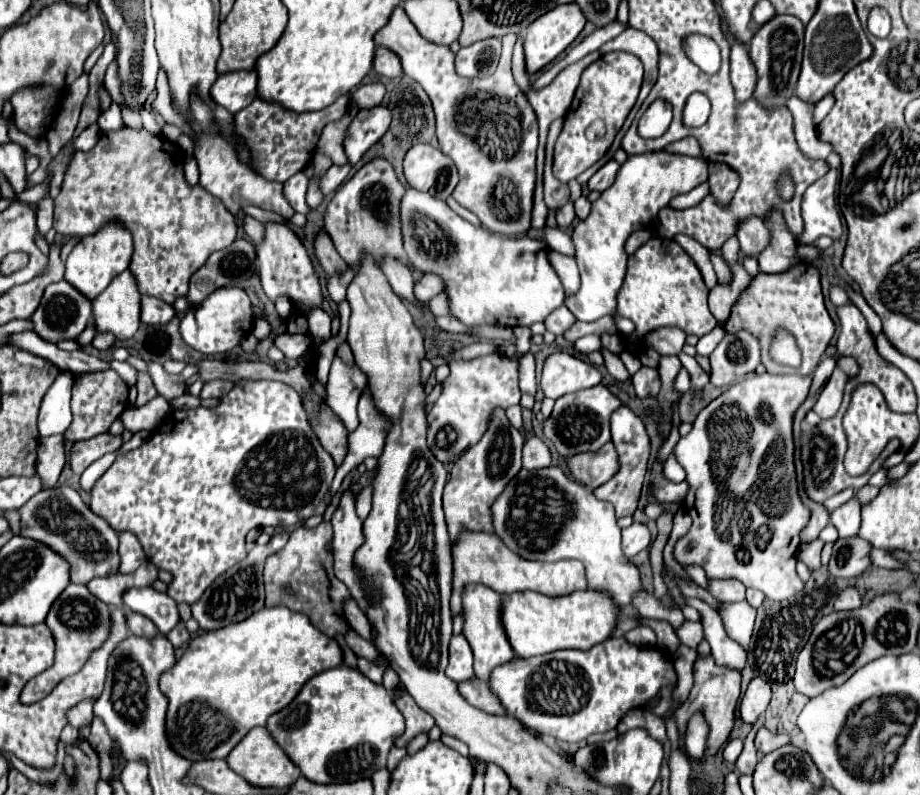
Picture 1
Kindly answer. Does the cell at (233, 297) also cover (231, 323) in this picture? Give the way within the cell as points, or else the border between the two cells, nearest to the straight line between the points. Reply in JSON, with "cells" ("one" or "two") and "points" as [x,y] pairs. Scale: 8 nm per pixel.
{"cells":"one","points":[[228,319]]}

